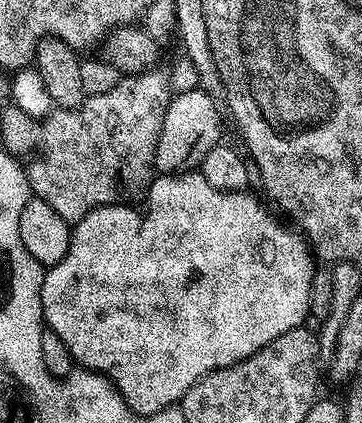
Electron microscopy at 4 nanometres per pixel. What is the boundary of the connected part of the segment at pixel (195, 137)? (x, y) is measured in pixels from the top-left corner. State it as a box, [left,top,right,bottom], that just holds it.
[155,89,221,175]

